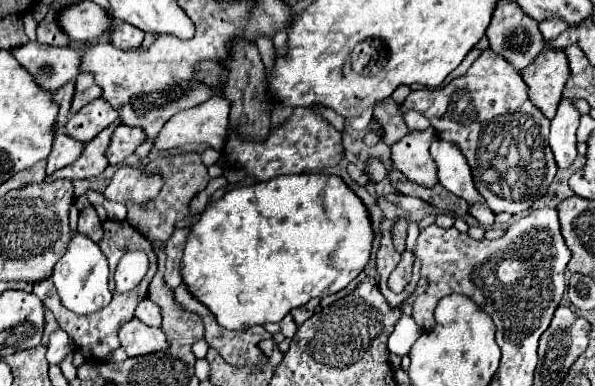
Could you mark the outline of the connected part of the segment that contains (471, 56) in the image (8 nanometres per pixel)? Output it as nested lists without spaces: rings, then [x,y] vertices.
[[[474,47],[465,57],[465,59],[461,62],[461,64],[453,71],[451,72],[446,79],[443,81],[442,86],[447,85],[451,80],[458,78],[462,75],[464,75],[471,64],[476,60],[476,58],[481,54],[482,50]]]

